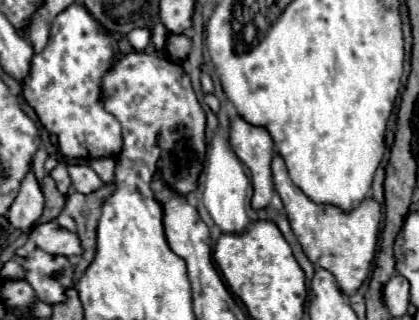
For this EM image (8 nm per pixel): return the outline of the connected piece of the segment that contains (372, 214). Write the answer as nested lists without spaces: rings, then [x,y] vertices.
[[[279,154],[273,156],[271,168],[273,168],[275,190],[279,192],[279,196],[283,200],[291,228],[293,228],[299,244],[303,246],[307,258],[313,264],[329,270],[335,276],[343,294],[349,296],[349,294],[357,292],[359,286],[363,284],[363,280],[367,278],[369,266],[375,256],[379,222],[381,222],[381,204],[375,198],[367,198],[357,208],[353,208],[353,212],[343,212],[341,208],[337,208],[333,204],[317,204],[311,198],[307,198],[291,182],[285,162]]]

